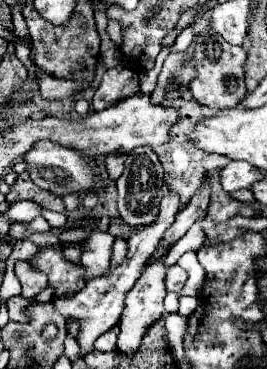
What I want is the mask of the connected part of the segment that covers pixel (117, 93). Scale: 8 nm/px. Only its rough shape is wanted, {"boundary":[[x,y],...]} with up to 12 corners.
{"boundary":[[132,66],[110,68],[92,98],[104,110],[140,92]]}

